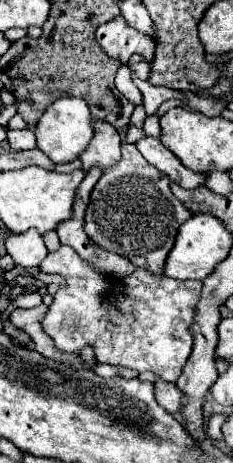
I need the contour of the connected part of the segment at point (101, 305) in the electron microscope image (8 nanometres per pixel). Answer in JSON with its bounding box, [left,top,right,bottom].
[40,246,202,382]

